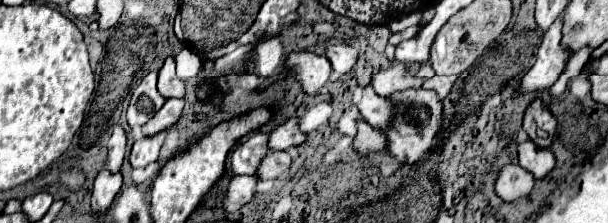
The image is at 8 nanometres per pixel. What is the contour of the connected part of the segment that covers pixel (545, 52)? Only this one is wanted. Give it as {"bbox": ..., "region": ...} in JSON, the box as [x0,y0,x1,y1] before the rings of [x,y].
{"bbox":[520,16,572,92],"region":[[[558,16],[556,22],[544,34],[536,64],[526,72],[520,84],[520,92],[536,92],[542,88],[550,88],[558,80],[558,76],[564,72],[572,52],[568,52],[568,48],[562,46],[560,30],[562,30],[562,16]]]}

